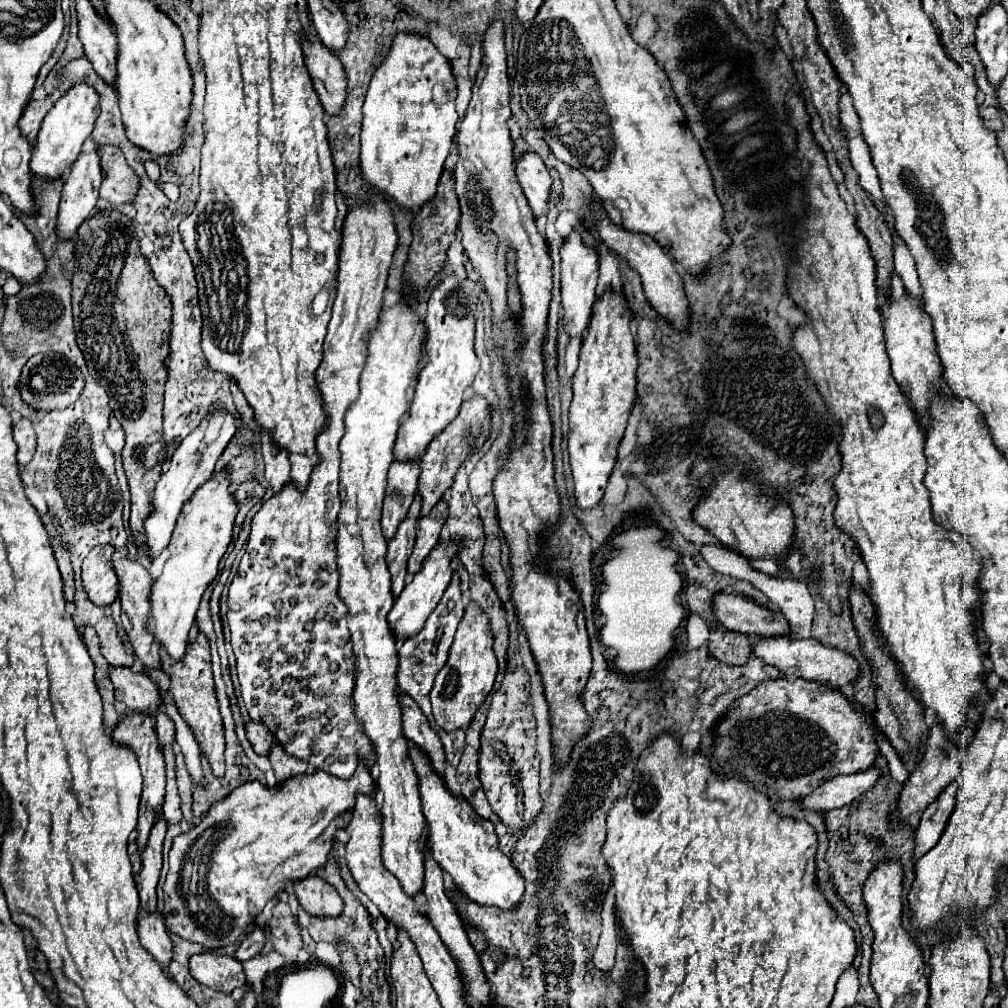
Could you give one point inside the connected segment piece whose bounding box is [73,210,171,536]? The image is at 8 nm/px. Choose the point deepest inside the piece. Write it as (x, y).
(111, 278)

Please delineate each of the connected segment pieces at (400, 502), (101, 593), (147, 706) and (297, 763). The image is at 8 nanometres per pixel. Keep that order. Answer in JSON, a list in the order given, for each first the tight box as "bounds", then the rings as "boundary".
[{"bounds":[383,462,419,542],"boundary":[[[393,462],[387,476],[385,500],[383,500],[383,534],[387,542],[395,536],[399,522],[407,516],[411,500],[417,492],[417,478],[419,478],[419,464],[417,462]]]},{"bounds":[81,544,117,606],"boundary":[[[99,544],[95,546],[89,556],[83,560],[81,566],[81,578],[83,588],[89,596],[89,600],[95,606],[109,606],[117,598],[117,576],[111,568],[111,544]]]},{"bounds":[111,668,163,712],"boundary":[[[113,668],[111,682],[115,686],[115,700],[123,702],[131,712],[163,710],[159,686],[145,672],[131,672],[129,668]]]},{"bounds":[271,742,309,782],"boundary":[[[275,742],[275,746],[271,746],[271,766],[275,770],[275,776],[277,776],[277,782],[283,782],[285,778],[291,778],[291,776],[299,776],[299,774],[305,774],[309,764],[303,762],[301,758],[291,758],[291,754],[287,754],[287,750],[283,750],[279,746],[279,742]]]}]

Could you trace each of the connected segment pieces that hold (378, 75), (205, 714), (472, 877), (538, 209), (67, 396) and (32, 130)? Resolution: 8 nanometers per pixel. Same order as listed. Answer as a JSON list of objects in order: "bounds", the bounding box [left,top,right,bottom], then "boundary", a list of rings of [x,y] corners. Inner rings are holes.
[{"bounds":[361,34,459,210],"boundary":[[[397,34],[395,40],[393,40],[393,46],[391,46],[391,52],[387,56],[387,60],[379,66],[379,70],[375,72],[375,76],[371,78],[371,84],[369,84],[369,92],[365,96],[365,104],[363,104],[363,132],[361,132],[361,176],[363,176],[363,182],[365,186],[369,188],[375,188],[379,190],[381,194],[389,196],[399,208],[403,210],[419,210],[419,206],[423,206],[423,202],[427,202],[433,194],[435,194],[435,188],[437,188],[437,182],[439,182],[439,176],[443,172],[443,166],[445,166],[445,160],[451,152],[451,146],[453,146],[453,136],[457,134],[457,120],[459,120],[459,114],[455,110],[455,98],[457,98],[457,82],[451,74],[451,64],[449,60],[435,48],[435,44],[425,38],[425,36],[417,36],[417,34]]]},{"bounds":[161,634,225,776],"boundary":[[[199,634],[197,640],[189,646],[187,654],[181,660],[171,660],[167,652],[161,648],[161,668],[171,678],[169,694],[175,700],[175,706],[179,714],[183,714],[183,720],[191,726],[203,756],[209,760],[211,770],[215,776],[225,774],[225,734],[223,734],[223,722],[219,714],[219,704],[215,698],[215,684],[213,684],[213,670],[211,670],[211,656],[209,656],[209,640]]]},{"bounds":[409,746,525,908],"boundary":[[[409,746],[409,758],[419,776],[423,814],[429,824],[427,846],[441,870],[451,874],[455,886],[477,904],[499,908],[513,908],[515,904],[519,904],[525,890],[523,878],[517,874],[511,860],[499,850],[497,834],[491,822],[479,818],[479,814],[475,814],[473,806],[465,798],[459,800],[457,796],[453,796],[443,778],[433,772],[431,760],[421,748]]]},{"bounds":[515,152,551,216],"boundary":[[[523,152],[515,160],[515,170],[519,184],[533,208],[535,216],[547,214],[547,196],[551,188],[551,176],[543,164],[543,160],[535,152]]]},{"bounds":[19,352,83,410],"boundary":[[[45,352],[45,354],[35,354],[33,358],[27,360],[23,366],[21,378],[19,378],[19,392],[21,398],[33,408],[33,410],[63,410],[69,404],[73,404],[83,390],[83,374],[79,368],[67,360],[61,354],[55,352]]]},{"bounds":[19,98,53,146],"boundary":[[[43,98],[43,100],[29,100],[27,108],[23,110],[23,116],[19,120],[19,126],[21,126],[21,132],[29,140],[31,146],[35,144],[37,134],[39,134],[39,126],[41,126],[41,120],[51,110],[51,106],[53,106],[53,100],[51,98]]]}]

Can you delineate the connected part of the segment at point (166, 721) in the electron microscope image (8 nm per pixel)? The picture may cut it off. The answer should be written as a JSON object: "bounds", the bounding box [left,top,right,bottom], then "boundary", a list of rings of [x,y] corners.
{"bounds":[155,712,175,746],"boundary":[[[165,712],[155,714],[155,732],[161,746],[175,744],[175,724],[171,722],[171,718],[167,718]]]}

